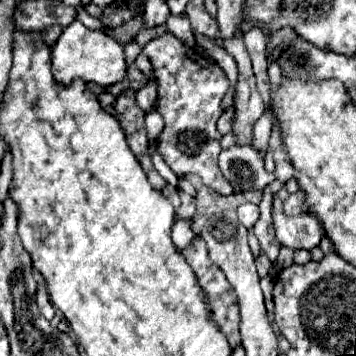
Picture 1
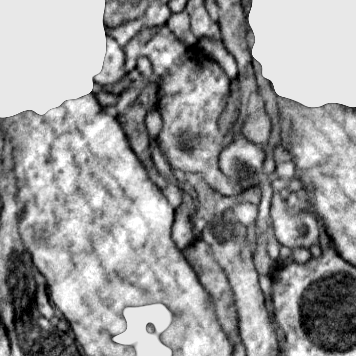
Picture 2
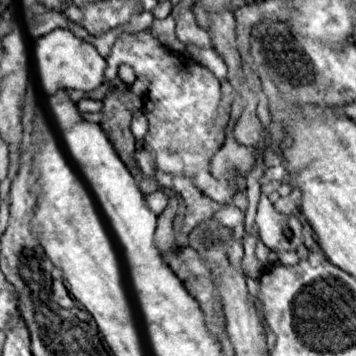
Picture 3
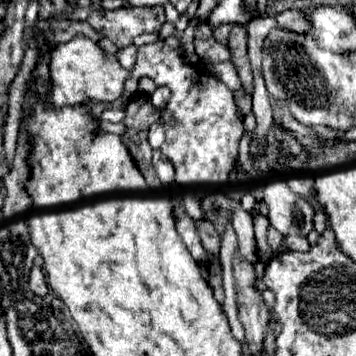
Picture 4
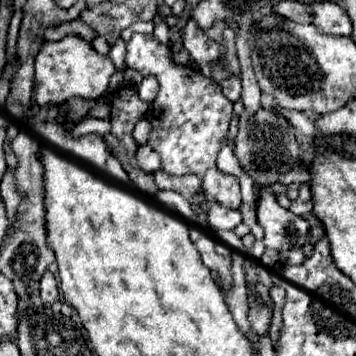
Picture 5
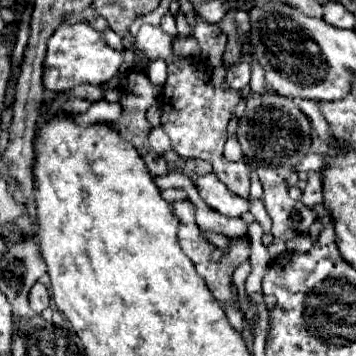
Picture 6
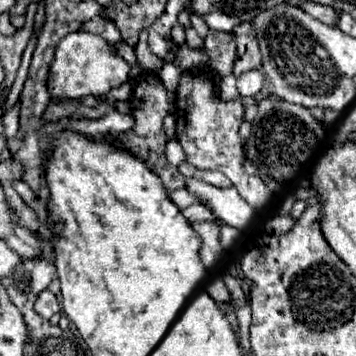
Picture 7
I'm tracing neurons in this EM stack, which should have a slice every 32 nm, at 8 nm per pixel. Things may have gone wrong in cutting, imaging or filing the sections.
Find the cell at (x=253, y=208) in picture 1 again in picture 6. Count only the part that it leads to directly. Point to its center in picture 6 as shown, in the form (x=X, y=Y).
(x=226, y=202)

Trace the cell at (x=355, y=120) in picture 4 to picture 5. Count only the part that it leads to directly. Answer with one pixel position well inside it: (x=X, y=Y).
(x=304, y=71)

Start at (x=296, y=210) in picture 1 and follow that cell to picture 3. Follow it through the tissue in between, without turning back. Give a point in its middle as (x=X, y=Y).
(x=284, y=205)

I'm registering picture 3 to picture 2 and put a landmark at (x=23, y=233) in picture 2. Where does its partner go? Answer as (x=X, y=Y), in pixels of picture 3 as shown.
(x=32, y=229)

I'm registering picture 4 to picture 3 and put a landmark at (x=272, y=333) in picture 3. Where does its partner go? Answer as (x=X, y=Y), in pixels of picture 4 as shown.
(x=279, y=320)

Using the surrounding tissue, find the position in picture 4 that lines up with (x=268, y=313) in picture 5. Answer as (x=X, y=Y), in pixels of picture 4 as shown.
(x=261, y=314)

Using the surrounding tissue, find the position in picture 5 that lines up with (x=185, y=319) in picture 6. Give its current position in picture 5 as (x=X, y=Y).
(x=190, y=313)

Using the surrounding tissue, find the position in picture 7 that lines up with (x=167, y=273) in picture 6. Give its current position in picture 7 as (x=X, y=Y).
(x=181, y=285)

